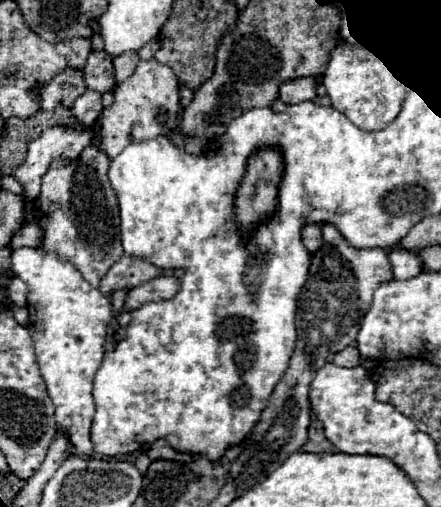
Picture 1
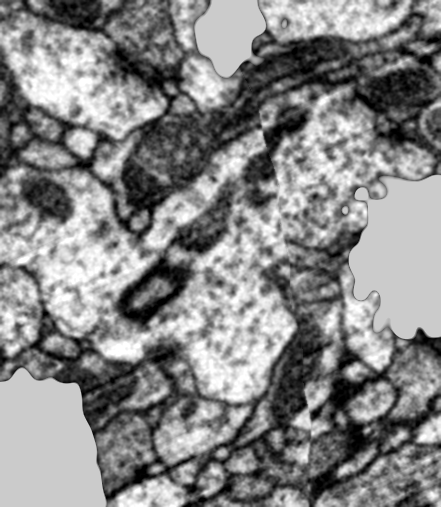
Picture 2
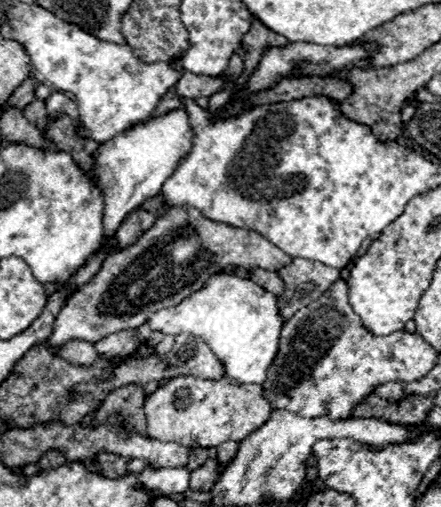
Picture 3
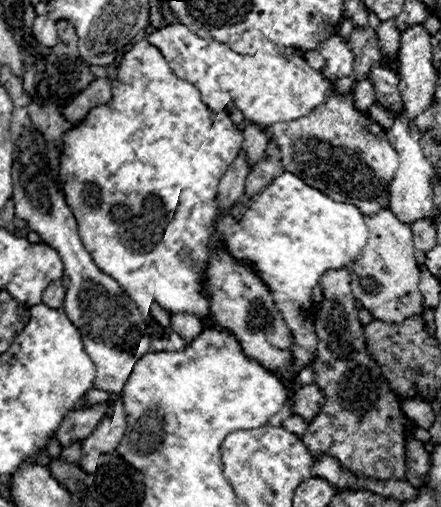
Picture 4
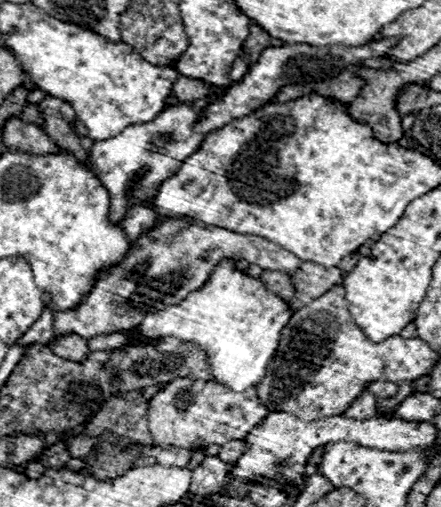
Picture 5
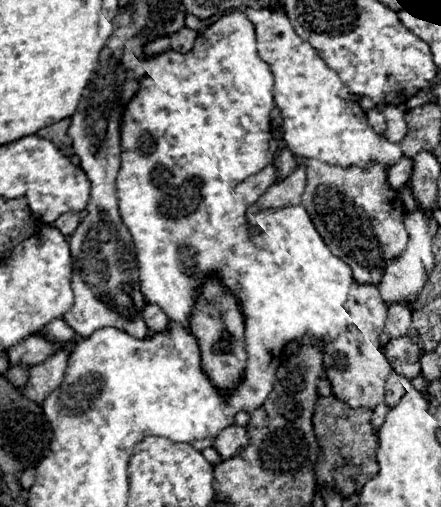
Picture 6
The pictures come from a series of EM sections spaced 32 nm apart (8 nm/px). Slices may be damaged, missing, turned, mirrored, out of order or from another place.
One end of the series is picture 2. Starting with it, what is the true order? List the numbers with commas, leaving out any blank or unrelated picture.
2, 1, 6, 4, 5, 3

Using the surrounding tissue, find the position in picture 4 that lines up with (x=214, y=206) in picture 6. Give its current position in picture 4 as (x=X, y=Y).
(x=190, y=199)

